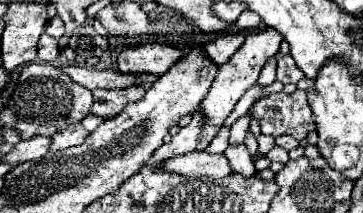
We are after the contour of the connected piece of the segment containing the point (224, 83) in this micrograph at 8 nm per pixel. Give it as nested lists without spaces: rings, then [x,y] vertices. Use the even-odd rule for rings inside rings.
[[[267,27],[267,29],[263,29],[263,31],[253,31],[253,33],[247,35],[245,43],[237,49],[237,53],[235,53],[225,65],[219,67],[219,73],[217,73],[217,77],[215,77],[215,81],[213,81],[209,93],[207,93],[205,99],[201,101],[201,111],[205,113],[207,121],[205,121],[205,125],[203,125],[201,143],[199,143],[197,151],[203,151],[203,149],[211,143],[211,139],[217,135],[217,131],[219,131],[219,127],[223,125],[223,121],[227,119],[227,115],[233,111],[235,103],[243,97],[243,93],[245,93],[253,83],[257,83],[259,73],[261,73],[261,67],[265,65],[265,61],[267,61],[269,57],[273,57],[273,55],[279,53],[281,41],[283,41],[283,37],[281,37],[275,29],[269,29],[269,27]]]

